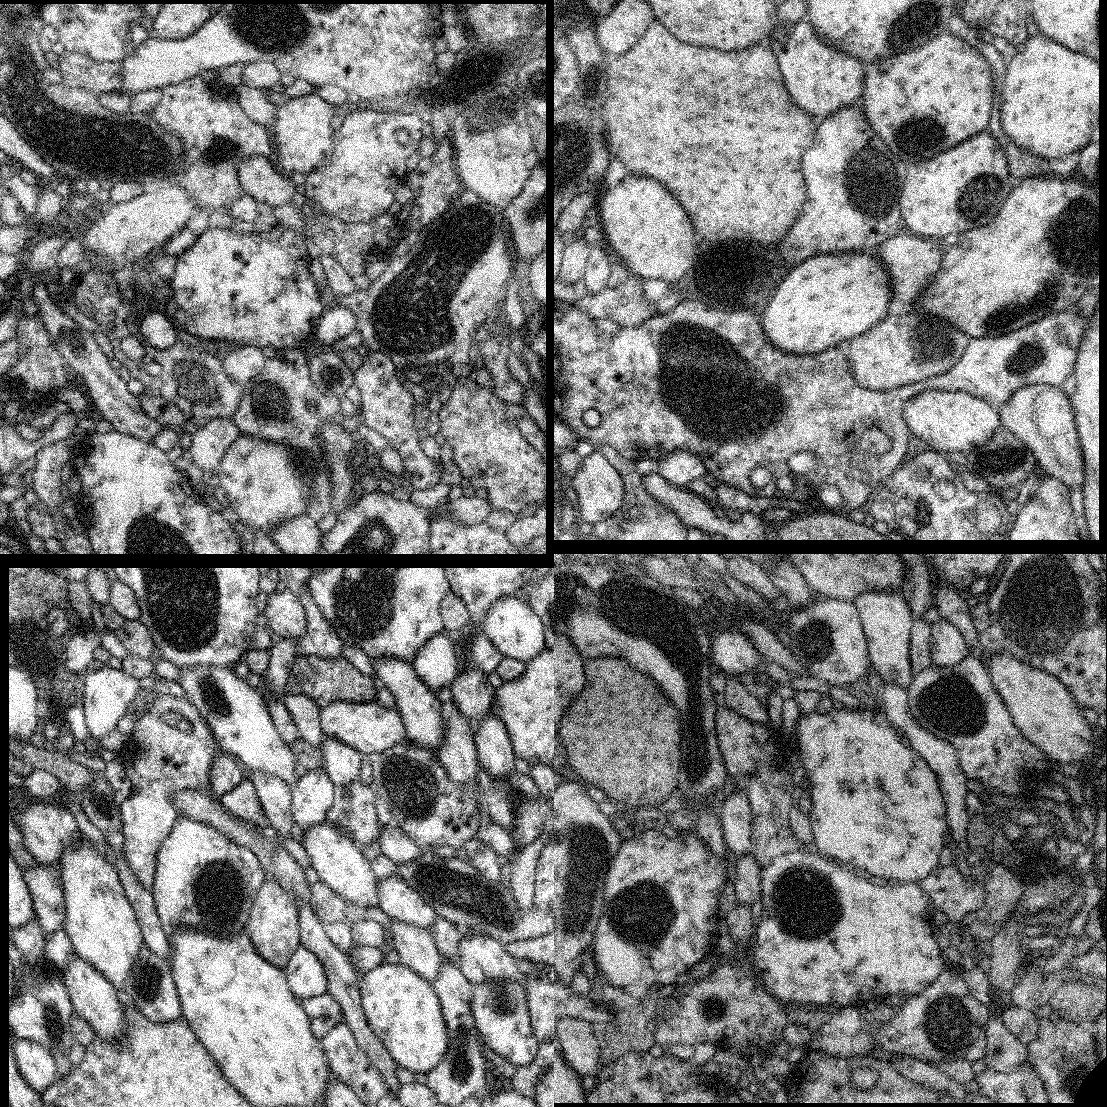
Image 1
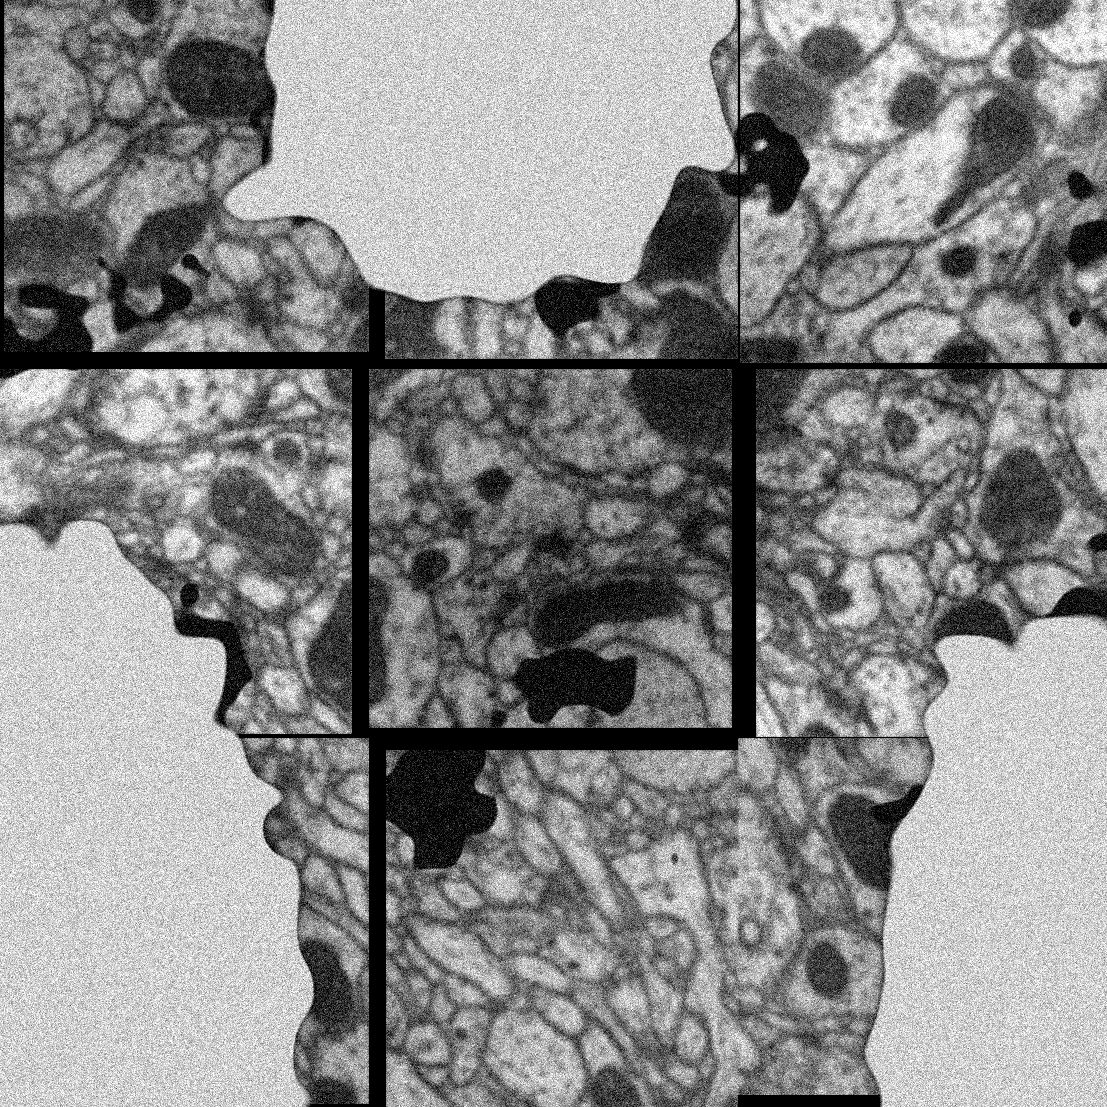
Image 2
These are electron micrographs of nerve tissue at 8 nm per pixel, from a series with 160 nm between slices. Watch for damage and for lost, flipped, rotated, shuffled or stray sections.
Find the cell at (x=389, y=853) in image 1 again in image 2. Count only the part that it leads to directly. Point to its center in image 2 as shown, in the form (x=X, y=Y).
(x=465, y=898)

